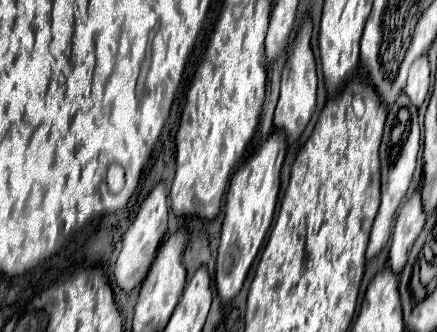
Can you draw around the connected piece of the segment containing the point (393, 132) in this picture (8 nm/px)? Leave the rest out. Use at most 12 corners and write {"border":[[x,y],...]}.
{"border":[[400,94],[380,146],[382,204],[366,260],[392,234],[420,150],[418,108]]}

